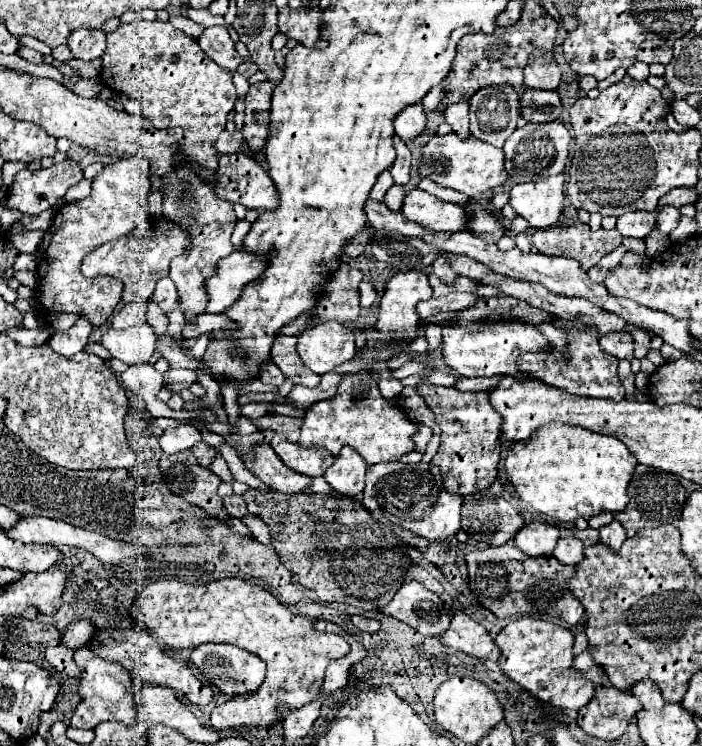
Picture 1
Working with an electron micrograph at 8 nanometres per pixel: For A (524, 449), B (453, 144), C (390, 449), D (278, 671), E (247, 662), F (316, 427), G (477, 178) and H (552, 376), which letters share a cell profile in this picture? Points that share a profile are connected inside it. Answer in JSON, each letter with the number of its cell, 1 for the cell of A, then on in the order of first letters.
{"A":1,"B":2,"C":3,"D":4,"E":5,"F":3,"G":2,"H":6}

